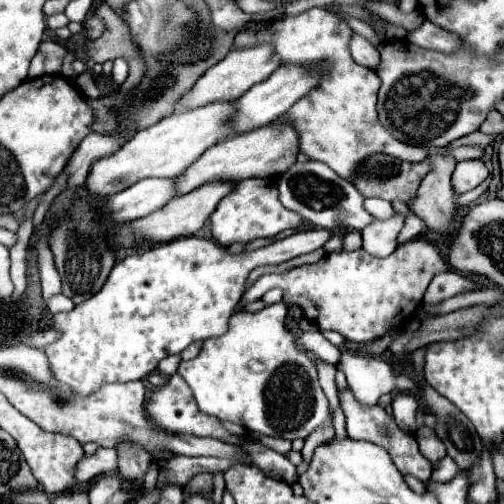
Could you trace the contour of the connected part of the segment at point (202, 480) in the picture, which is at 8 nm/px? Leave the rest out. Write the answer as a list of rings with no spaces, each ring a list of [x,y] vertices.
[[[197,474],[187,486],[185,486],[185,494],[189,494],[189,492],[211,492],[213,490],[213,476],[211,474]]]

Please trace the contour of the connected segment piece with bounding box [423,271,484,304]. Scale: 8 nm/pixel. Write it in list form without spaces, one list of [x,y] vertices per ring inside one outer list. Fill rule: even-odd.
[[[449,271],[434,276],[427,288],[423,301],[437,304],[458,294],[483,288],[483,286],[477,284],[469,277],[463,277],[454,271]],[[429,298],[443,300],[429,300]]]

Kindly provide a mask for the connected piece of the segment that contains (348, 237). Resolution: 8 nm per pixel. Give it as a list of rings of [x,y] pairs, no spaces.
[[[351,231],[346,233],[343,240],[345,251],[355,251],[362,247],[362,237],[359,231]]]

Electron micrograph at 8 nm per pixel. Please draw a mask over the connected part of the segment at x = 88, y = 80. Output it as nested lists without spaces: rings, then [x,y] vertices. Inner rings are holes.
[[[89,72],[79,74],[79,78],[75,80],[75,84],[77,84],[77,90],[87,98],[99,98],[99,90],[97,90],[95,80],[93,80],[93,76]]]

